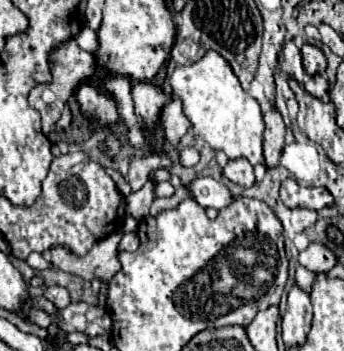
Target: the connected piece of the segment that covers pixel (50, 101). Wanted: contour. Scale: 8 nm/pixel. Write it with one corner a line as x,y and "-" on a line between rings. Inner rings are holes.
68,39
68,41
64,41
62,45
58,45
50,55
49,64
50,69
54,70
54,72
52,72
52,83
36,85
36,87
30,91
30,95
28,95
30,107
34,107
34,109
40,113
40,117
42,117
42,131
44,131
46,135
54,129
54,125
56,125
60,113
62,113
62,107
66,105
66,101
68,101
68,97
74,93
74,89
76,89
80,83
84,83
84,81
96,71
94,55
82,51
82,49
76,45
74,39

